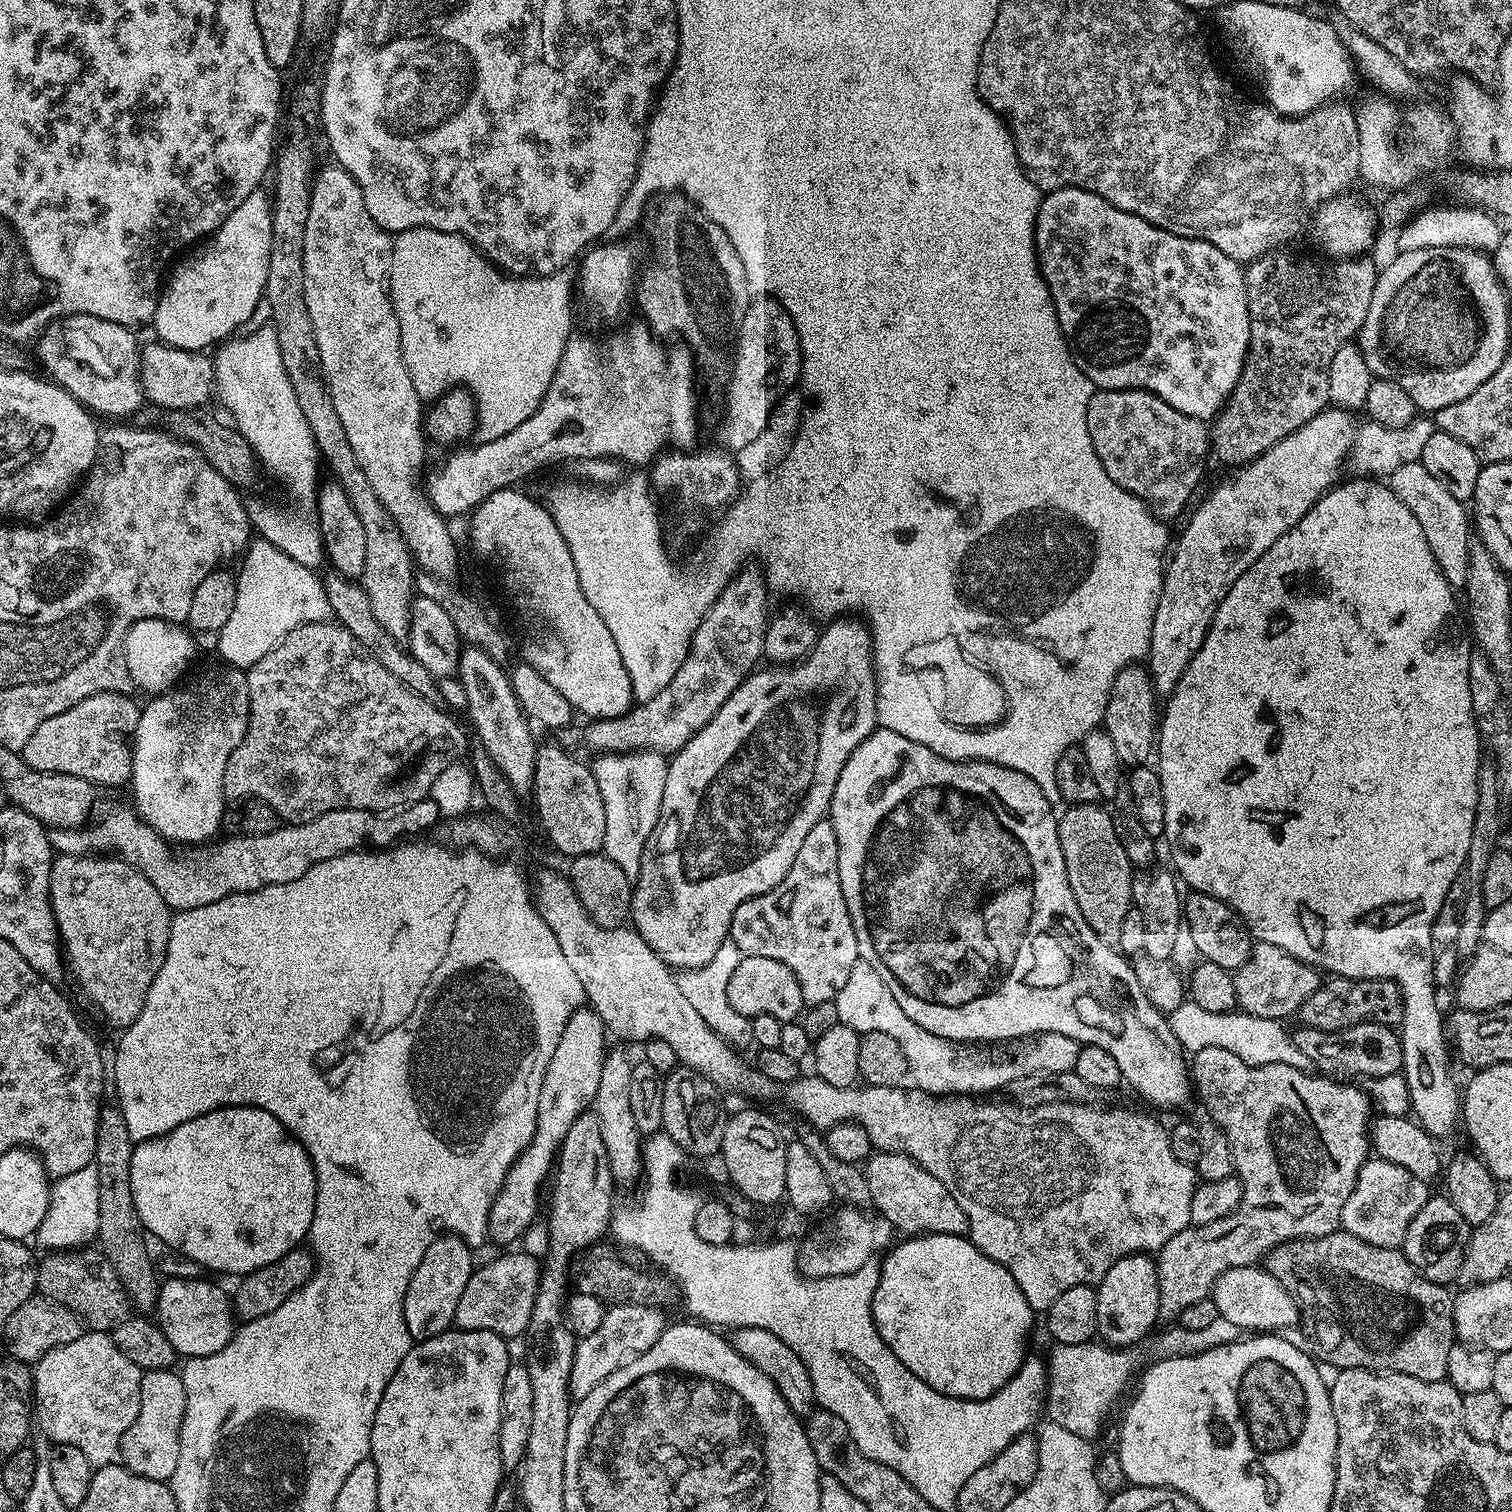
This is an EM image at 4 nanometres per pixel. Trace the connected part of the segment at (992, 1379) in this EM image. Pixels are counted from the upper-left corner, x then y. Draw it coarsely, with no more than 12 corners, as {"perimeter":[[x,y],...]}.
{"perimeter":[[971,1239],[880,1266],[872,1317],[926,1386],[993,1396],[1034,1310]]}

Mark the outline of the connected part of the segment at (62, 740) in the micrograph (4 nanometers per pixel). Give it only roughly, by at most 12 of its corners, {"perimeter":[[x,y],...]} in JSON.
{"perimeter":[[99,692],[46,718],[34,770],[127,781],[141,705]]}

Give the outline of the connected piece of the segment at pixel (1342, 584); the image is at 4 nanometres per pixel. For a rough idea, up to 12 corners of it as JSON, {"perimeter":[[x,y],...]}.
{"perimeter":[[1337,483],[1230,586],[1155,759],[1175,875],[1396,983],[1432,927],[1482,741],[1418,518]]}

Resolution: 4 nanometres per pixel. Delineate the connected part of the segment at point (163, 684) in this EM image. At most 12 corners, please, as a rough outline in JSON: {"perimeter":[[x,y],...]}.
{"perimeter":[[138,620],[122,659],[133,685],[169,691],[196,652],[191,631]]}

